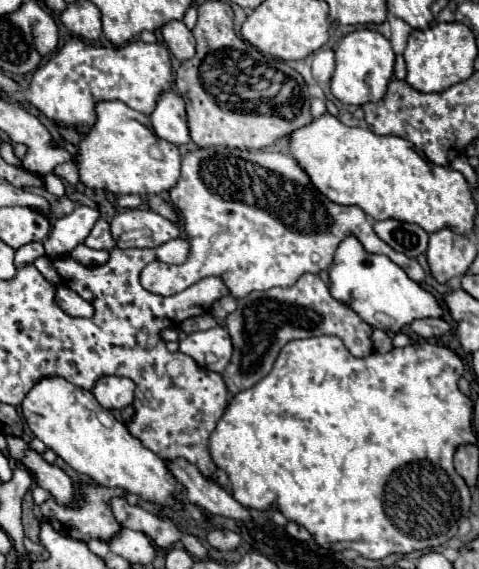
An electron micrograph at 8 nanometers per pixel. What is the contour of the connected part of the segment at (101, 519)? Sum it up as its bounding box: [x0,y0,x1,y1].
[40,486,124,542]

